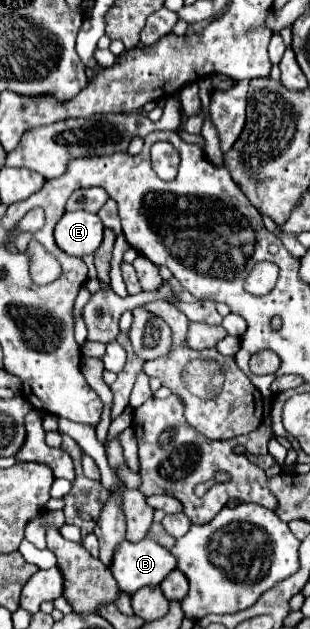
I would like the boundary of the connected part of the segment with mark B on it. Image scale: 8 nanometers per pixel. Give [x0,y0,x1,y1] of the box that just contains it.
[111,540,177,594]

